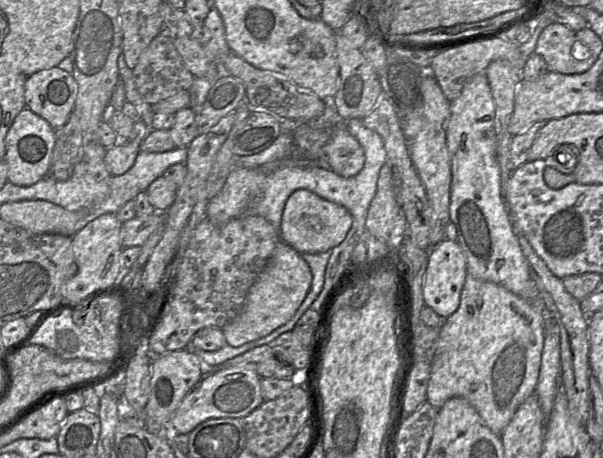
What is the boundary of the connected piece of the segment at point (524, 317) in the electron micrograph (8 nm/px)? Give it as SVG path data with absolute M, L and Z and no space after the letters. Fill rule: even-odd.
M467 273L458 309L442 320L431 362L426 399L438 410L453 397L466 399L495 434L500 435L518 407L535 392L544 345L546 312L540 301L526 300L505 287Z

